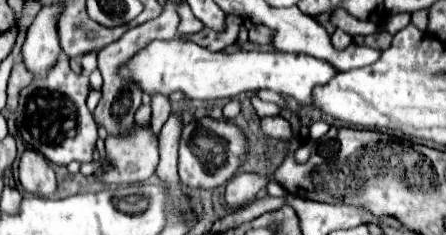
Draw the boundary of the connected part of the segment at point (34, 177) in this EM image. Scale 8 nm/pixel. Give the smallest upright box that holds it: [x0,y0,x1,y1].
[20,151,56,197]

